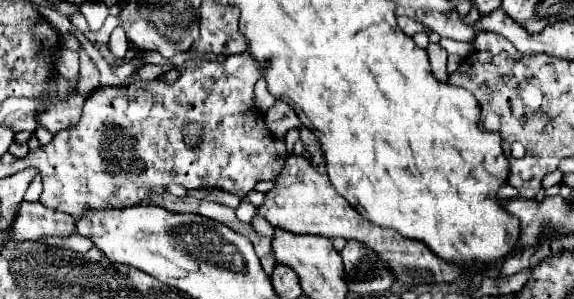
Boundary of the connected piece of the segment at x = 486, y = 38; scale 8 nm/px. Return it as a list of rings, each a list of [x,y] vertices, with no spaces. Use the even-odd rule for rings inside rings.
[[[480,32],[476,36],[476,40],[472,42],[472,46],[476,50],[486,50],[490,54],[506,52],[510,58],[522,58],[522,54],[512,46],[512,42],[508,42],[506,38],[500,38],[498,34],[492,34],[492,32]]]

